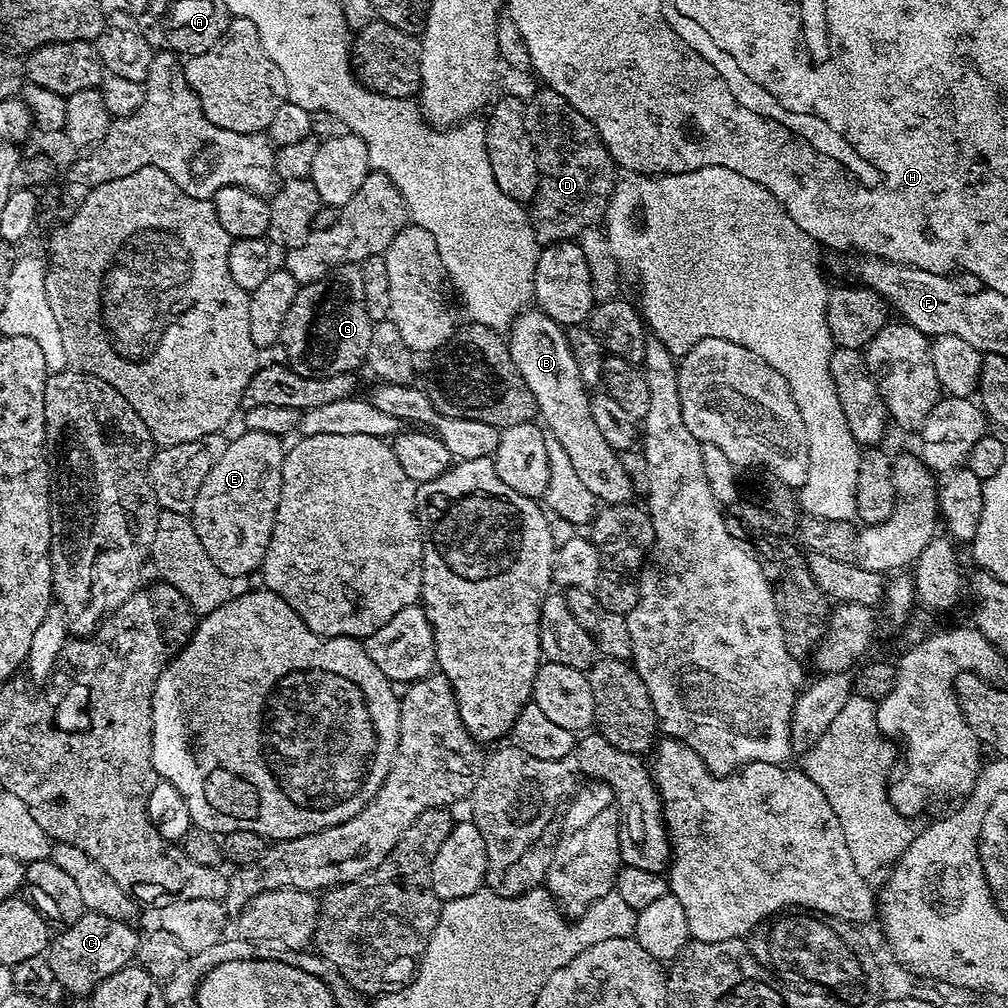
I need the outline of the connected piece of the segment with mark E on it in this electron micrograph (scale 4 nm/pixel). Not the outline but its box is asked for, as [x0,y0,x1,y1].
[188,429,282,576]

